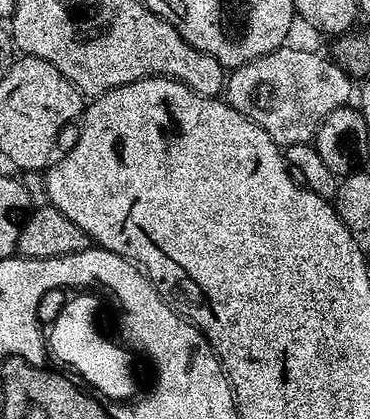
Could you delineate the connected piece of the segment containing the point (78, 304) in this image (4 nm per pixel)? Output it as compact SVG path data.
M92 293L75 295L78 296L68 300L55 317L50 335L48 331L48 347L53 358L57 362L62 361L63 366L70 368L102 395L119 401L133 398L137 392L132 357L103 333L100 325L100 303L97 300L99 298Z

